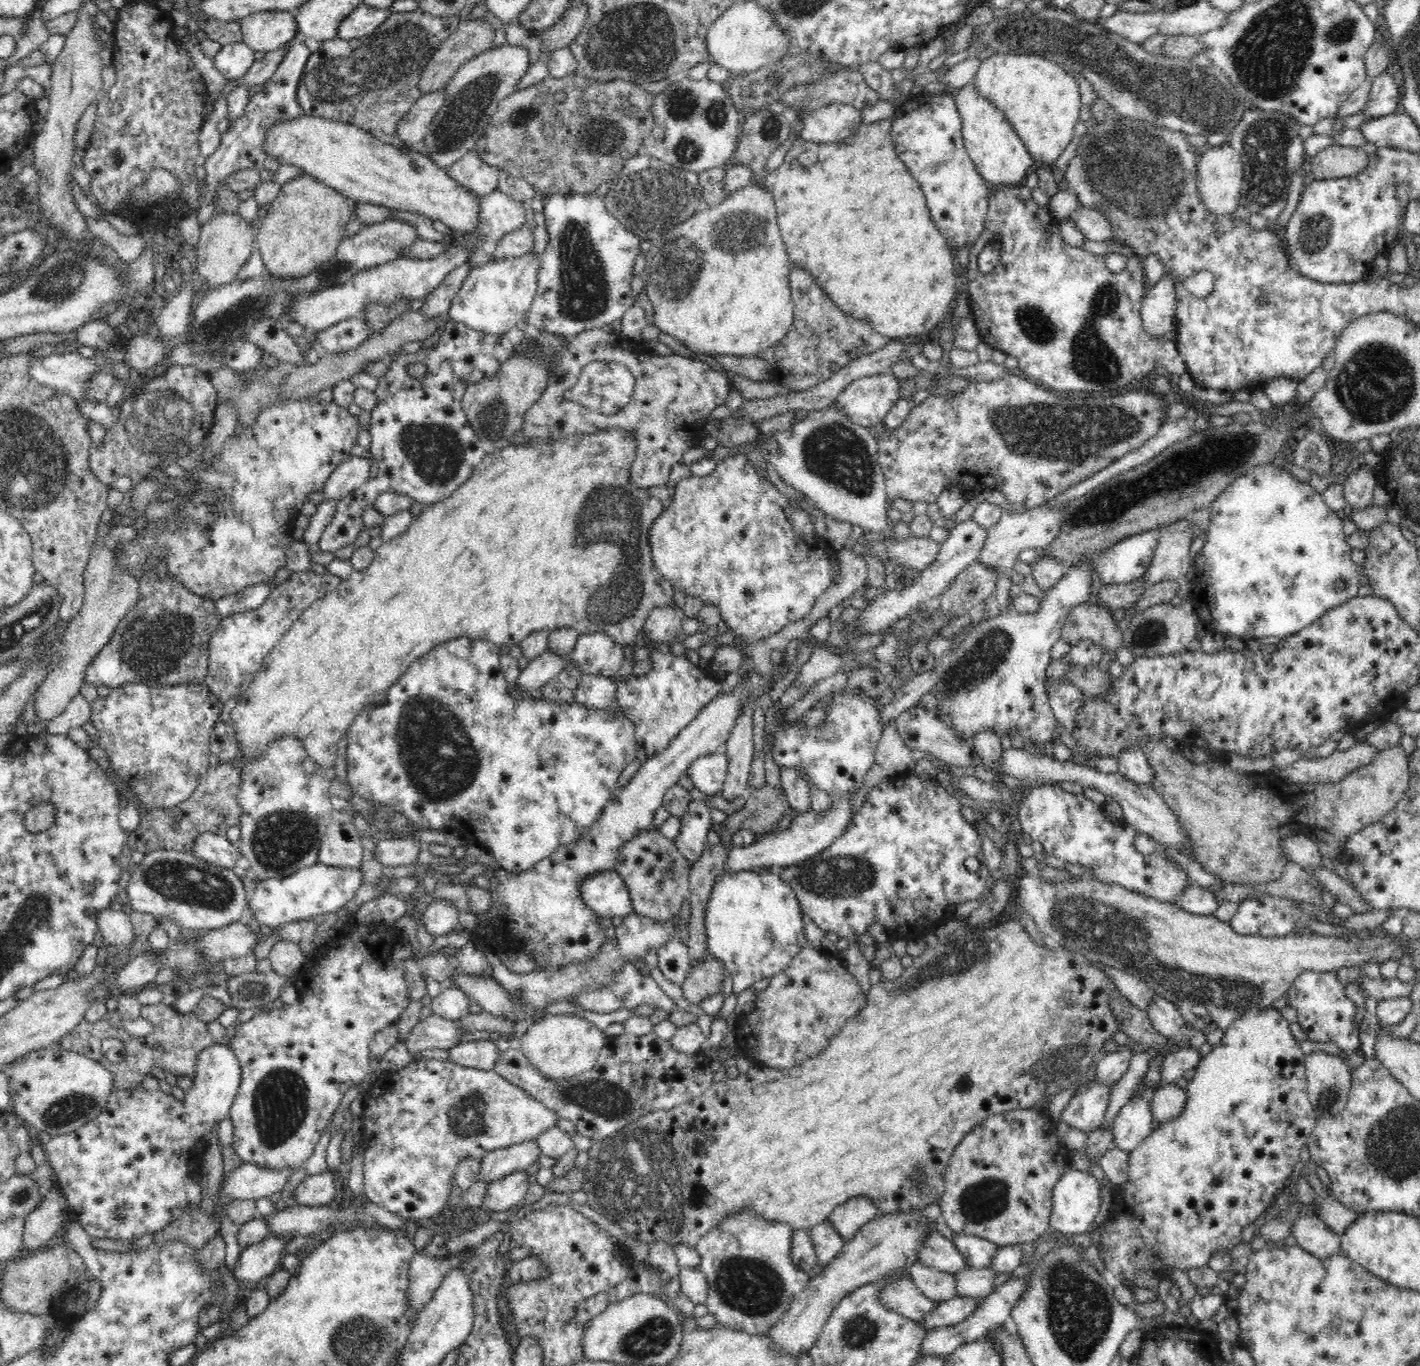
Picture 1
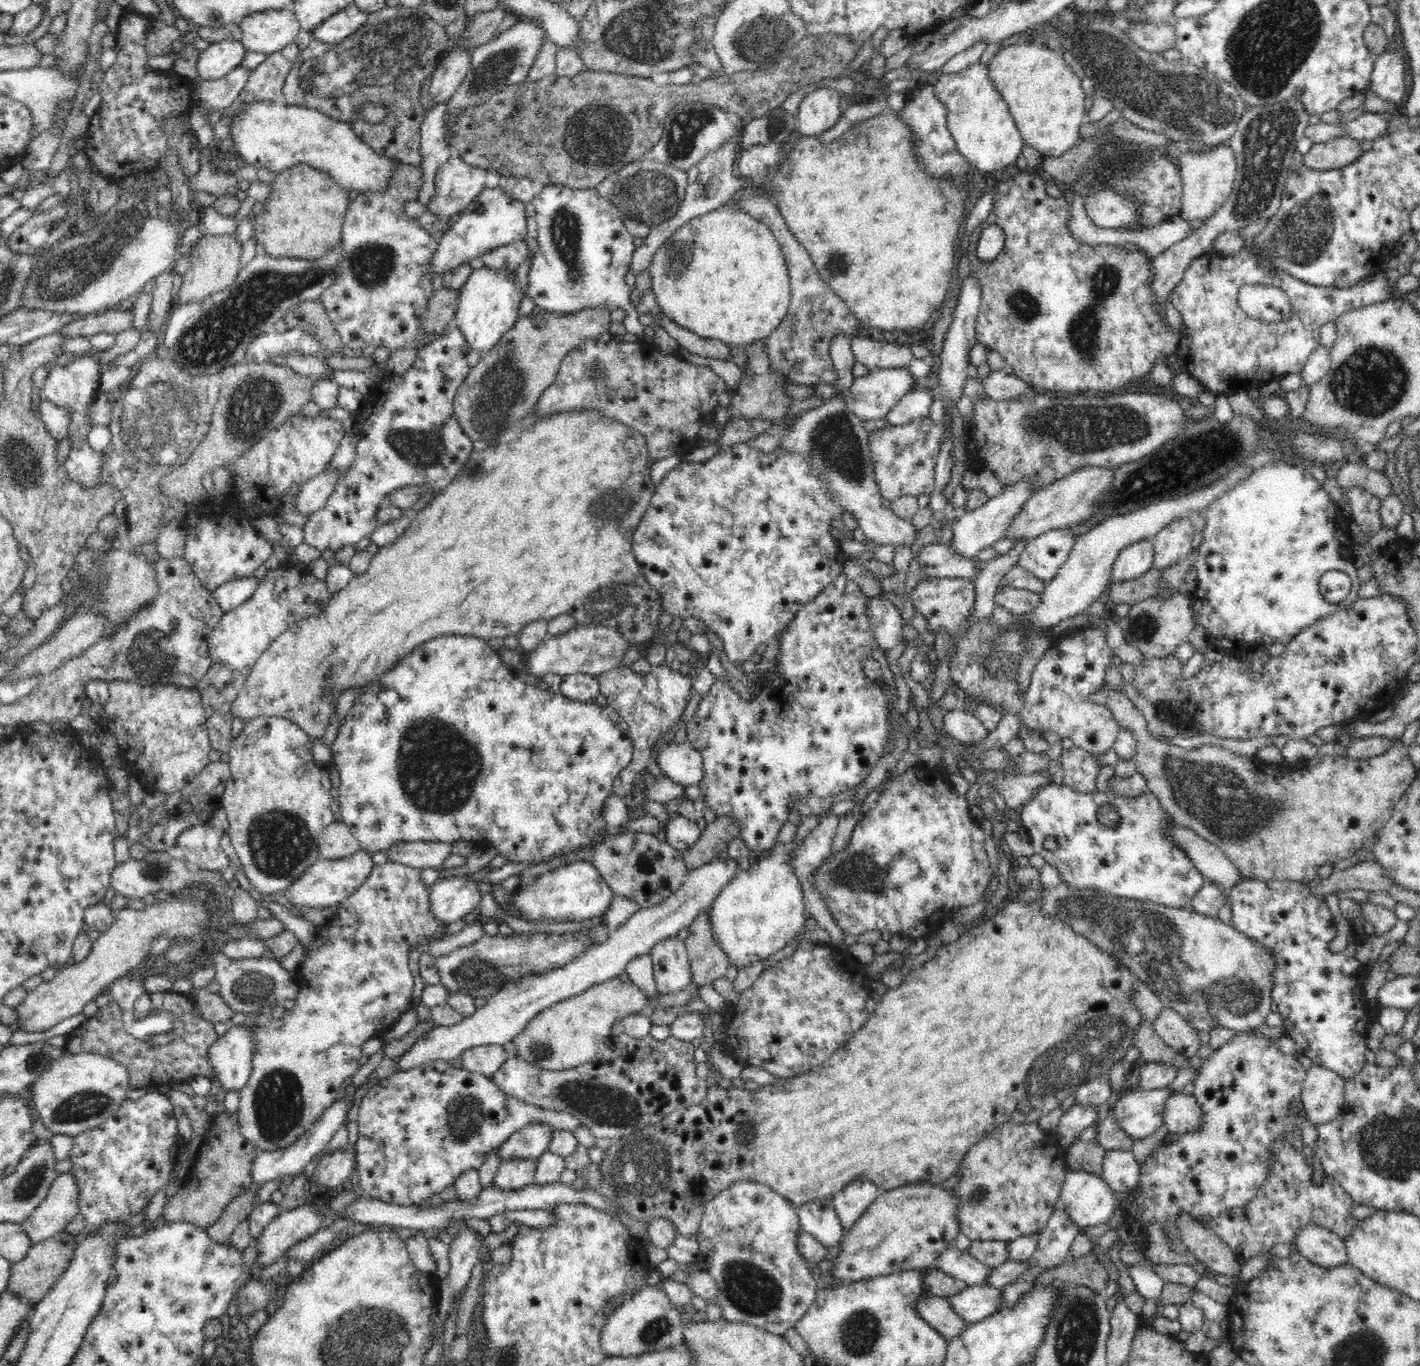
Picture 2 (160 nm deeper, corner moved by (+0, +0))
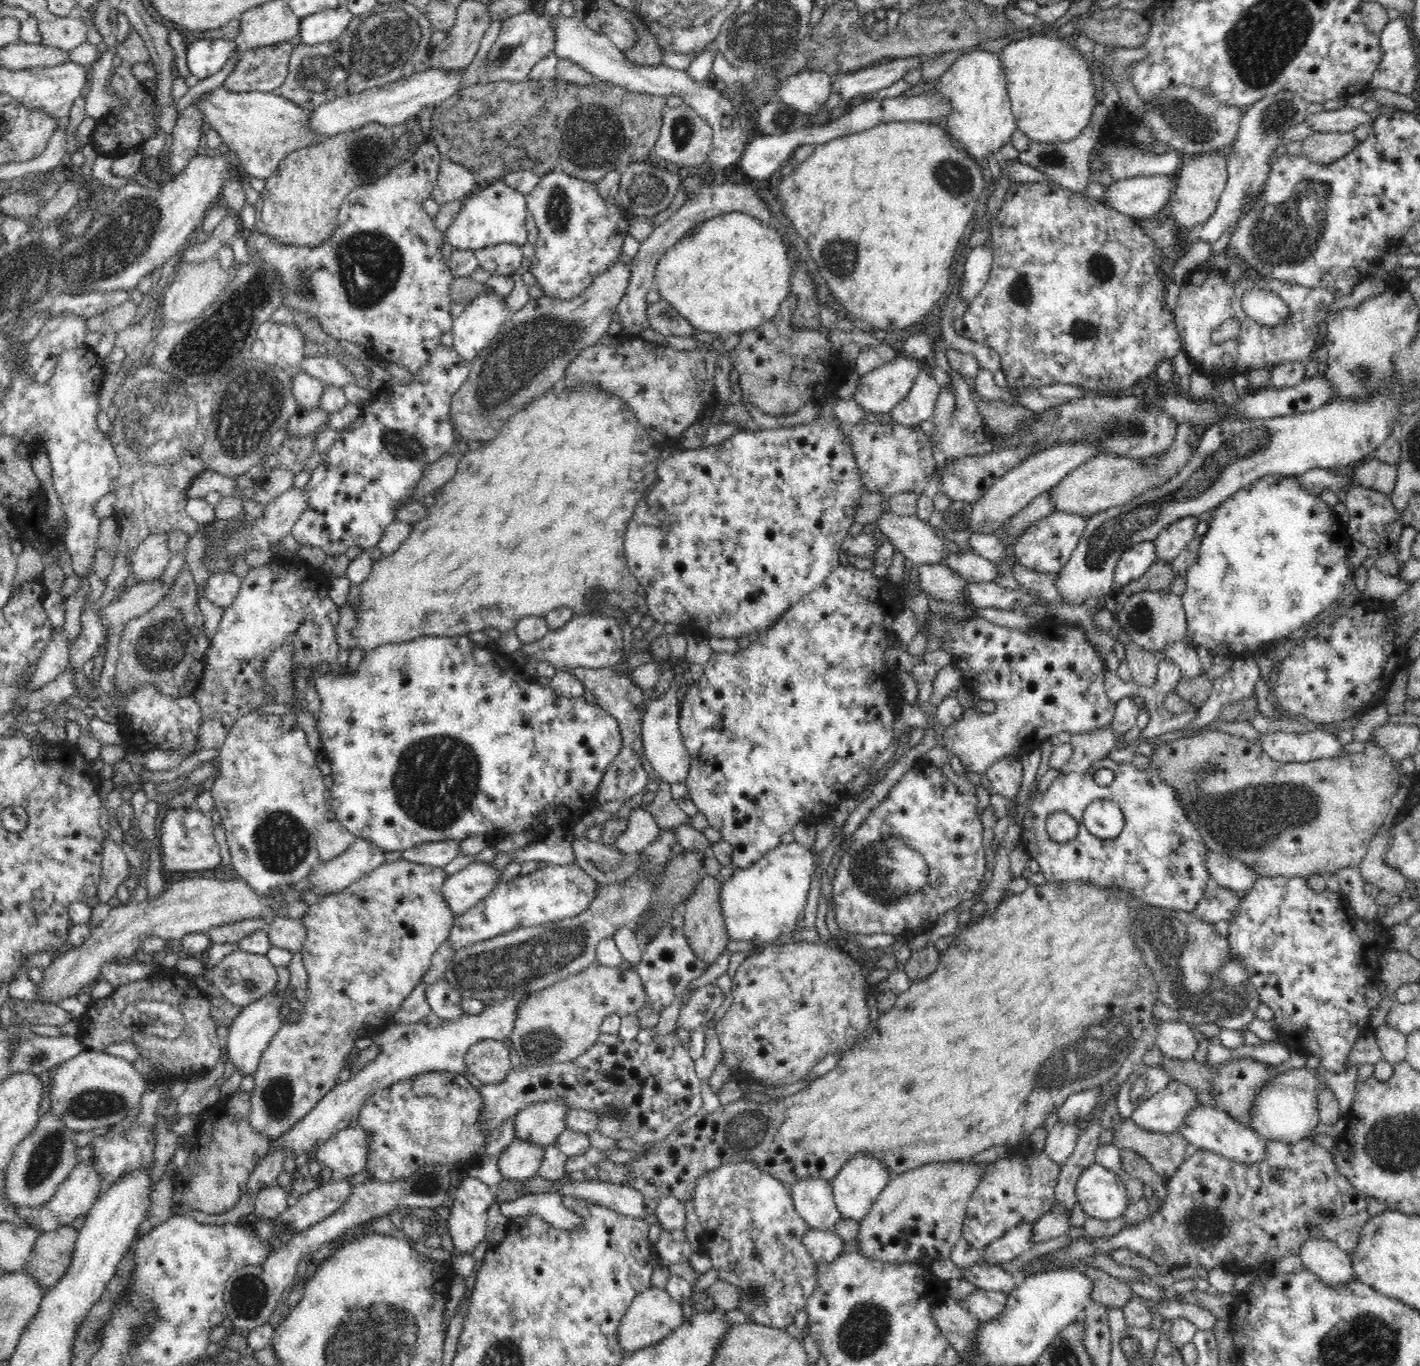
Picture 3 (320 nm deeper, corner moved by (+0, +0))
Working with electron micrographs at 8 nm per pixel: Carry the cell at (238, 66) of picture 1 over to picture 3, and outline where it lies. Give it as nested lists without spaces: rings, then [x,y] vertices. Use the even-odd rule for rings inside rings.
[[[192,40],[187,46],[187,66],[194,76],[204,80],[216,74],[236,51],[237,43],[232,40]]]

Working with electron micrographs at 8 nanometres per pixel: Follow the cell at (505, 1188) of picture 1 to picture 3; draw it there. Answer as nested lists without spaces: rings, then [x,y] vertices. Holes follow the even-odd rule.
[[[515,1137],[499,1156],[500,1175],[506,1180],[534,1178],[542,1164],[544,1150],[544,1147],[532,1141]]]

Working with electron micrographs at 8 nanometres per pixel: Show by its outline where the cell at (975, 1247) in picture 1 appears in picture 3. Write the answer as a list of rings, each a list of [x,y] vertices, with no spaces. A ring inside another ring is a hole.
[[[1022,1223],[1009,1228],[1004,1236],[988,1244],[982,1253],[983,1258],[992,1265],[998,1265],[1014,1260],[1020,1254],[1032,1248],[1032,1223]]]

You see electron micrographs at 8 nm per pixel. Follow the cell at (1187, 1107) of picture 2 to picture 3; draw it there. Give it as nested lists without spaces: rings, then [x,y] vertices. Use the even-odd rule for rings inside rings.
[[[1206,1099],[1195,1106],[1195,1110],[1192,1110],[1178,1131],[1191,1147],[1212,1151],[1236,1162],[1254,1164],[1262,1162],[1268,1154],[1268,1142],[1254,1129],[1240,1125],[1236,1119],[1222,1109],[1216,1109]]]

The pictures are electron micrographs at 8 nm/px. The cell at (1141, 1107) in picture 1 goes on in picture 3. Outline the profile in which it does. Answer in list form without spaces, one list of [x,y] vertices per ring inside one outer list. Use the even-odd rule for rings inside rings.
[[[1172,1079],[1164,1090],[1140,1104],[1131,1118],[1142,1129],[1170,1134],[1180,1130],[1195,1106],[1203,1100],[1193,1088]]]

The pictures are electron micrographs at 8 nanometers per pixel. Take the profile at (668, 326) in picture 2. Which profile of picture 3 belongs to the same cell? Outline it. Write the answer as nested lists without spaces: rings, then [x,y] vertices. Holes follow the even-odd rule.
[[[660,299],[647,305],[647,316],[652,329],[664,336],[692,336],[696,330],[668,301]]]

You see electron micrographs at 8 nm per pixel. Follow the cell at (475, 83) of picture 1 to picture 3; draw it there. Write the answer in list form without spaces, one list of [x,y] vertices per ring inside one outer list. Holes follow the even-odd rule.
[[[528,10],[502,21],[497,41],[489,50],[481,68],[481,82],[507,80],[513,83],[527,81],[530,71],[542,58],[555,52],[556,29],[553,20],[537,12]]]

